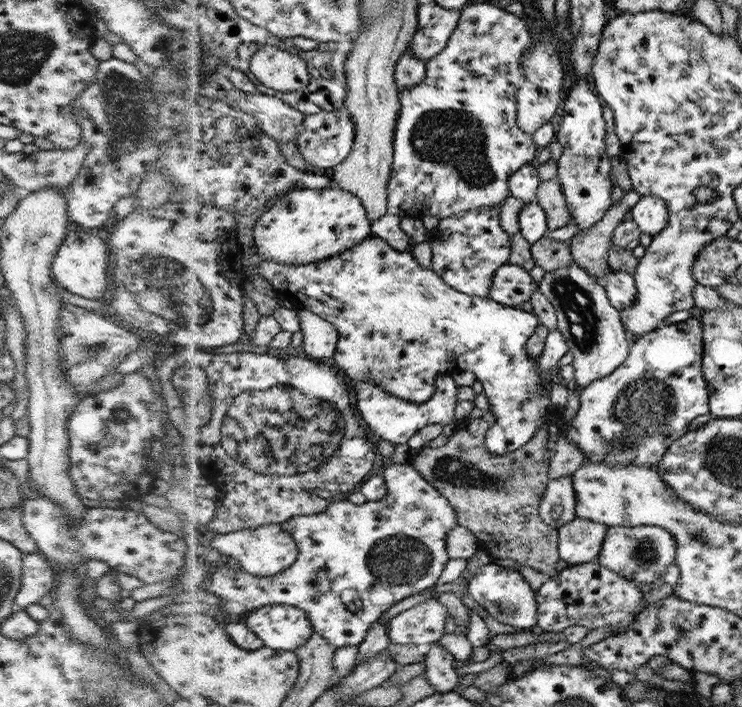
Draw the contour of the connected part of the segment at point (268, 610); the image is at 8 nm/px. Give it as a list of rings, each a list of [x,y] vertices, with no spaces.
[[[268,605],[253,611],[246,623],[275,650],[297,652],[316,634],[310,614],[299,606]]]

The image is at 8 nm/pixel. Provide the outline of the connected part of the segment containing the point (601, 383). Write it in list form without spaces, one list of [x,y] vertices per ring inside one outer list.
[[[691,316],[683,322],[660,326],[634,340],[626,360],[612,374],[603,376],[583,388],[576,414],[565,424],[564,435],[575,443],[590,462],[655,466],[672,444],[687,434],[691,421],[709,413],[712,390],[702,374],[703,328],[699,318]]]

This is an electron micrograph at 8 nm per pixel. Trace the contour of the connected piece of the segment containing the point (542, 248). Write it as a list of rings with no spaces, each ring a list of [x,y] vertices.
[[[546,235],[531,243],[531,255],[535,264],[548,272],[568,266],[574,261],[568,242],[555,241],[546,238]]]

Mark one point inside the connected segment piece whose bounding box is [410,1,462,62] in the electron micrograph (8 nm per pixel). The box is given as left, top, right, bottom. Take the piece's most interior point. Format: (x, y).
(436, 23)

